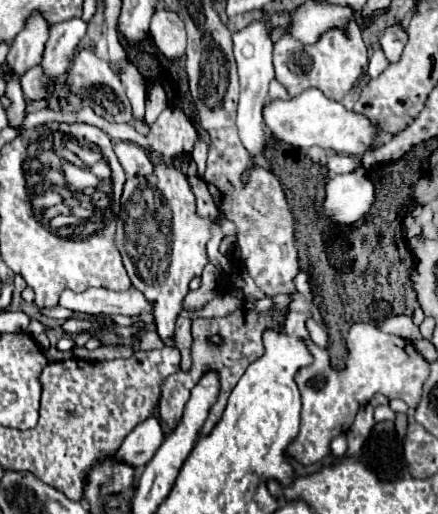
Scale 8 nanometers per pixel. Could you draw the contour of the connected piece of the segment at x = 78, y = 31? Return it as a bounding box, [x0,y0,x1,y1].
[25,18,87,114]

